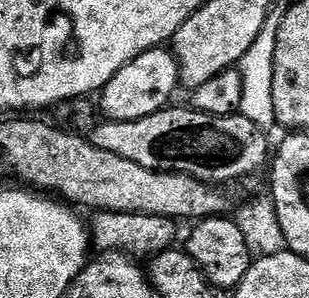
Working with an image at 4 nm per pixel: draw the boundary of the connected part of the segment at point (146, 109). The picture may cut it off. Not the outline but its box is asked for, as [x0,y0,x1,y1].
[100,48,179,122]

